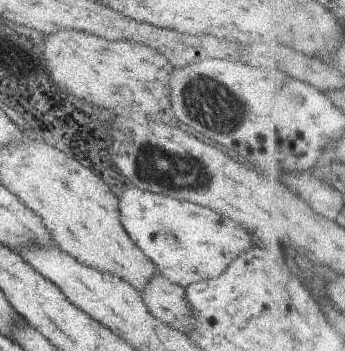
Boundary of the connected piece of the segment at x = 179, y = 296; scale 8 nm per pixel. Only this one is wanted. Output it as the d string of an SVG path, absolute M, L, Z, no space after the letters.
M161 273L148 282L141 295L150 313L162 323L181 331L190 331L194 326L186 301L186 289L172 283Z

